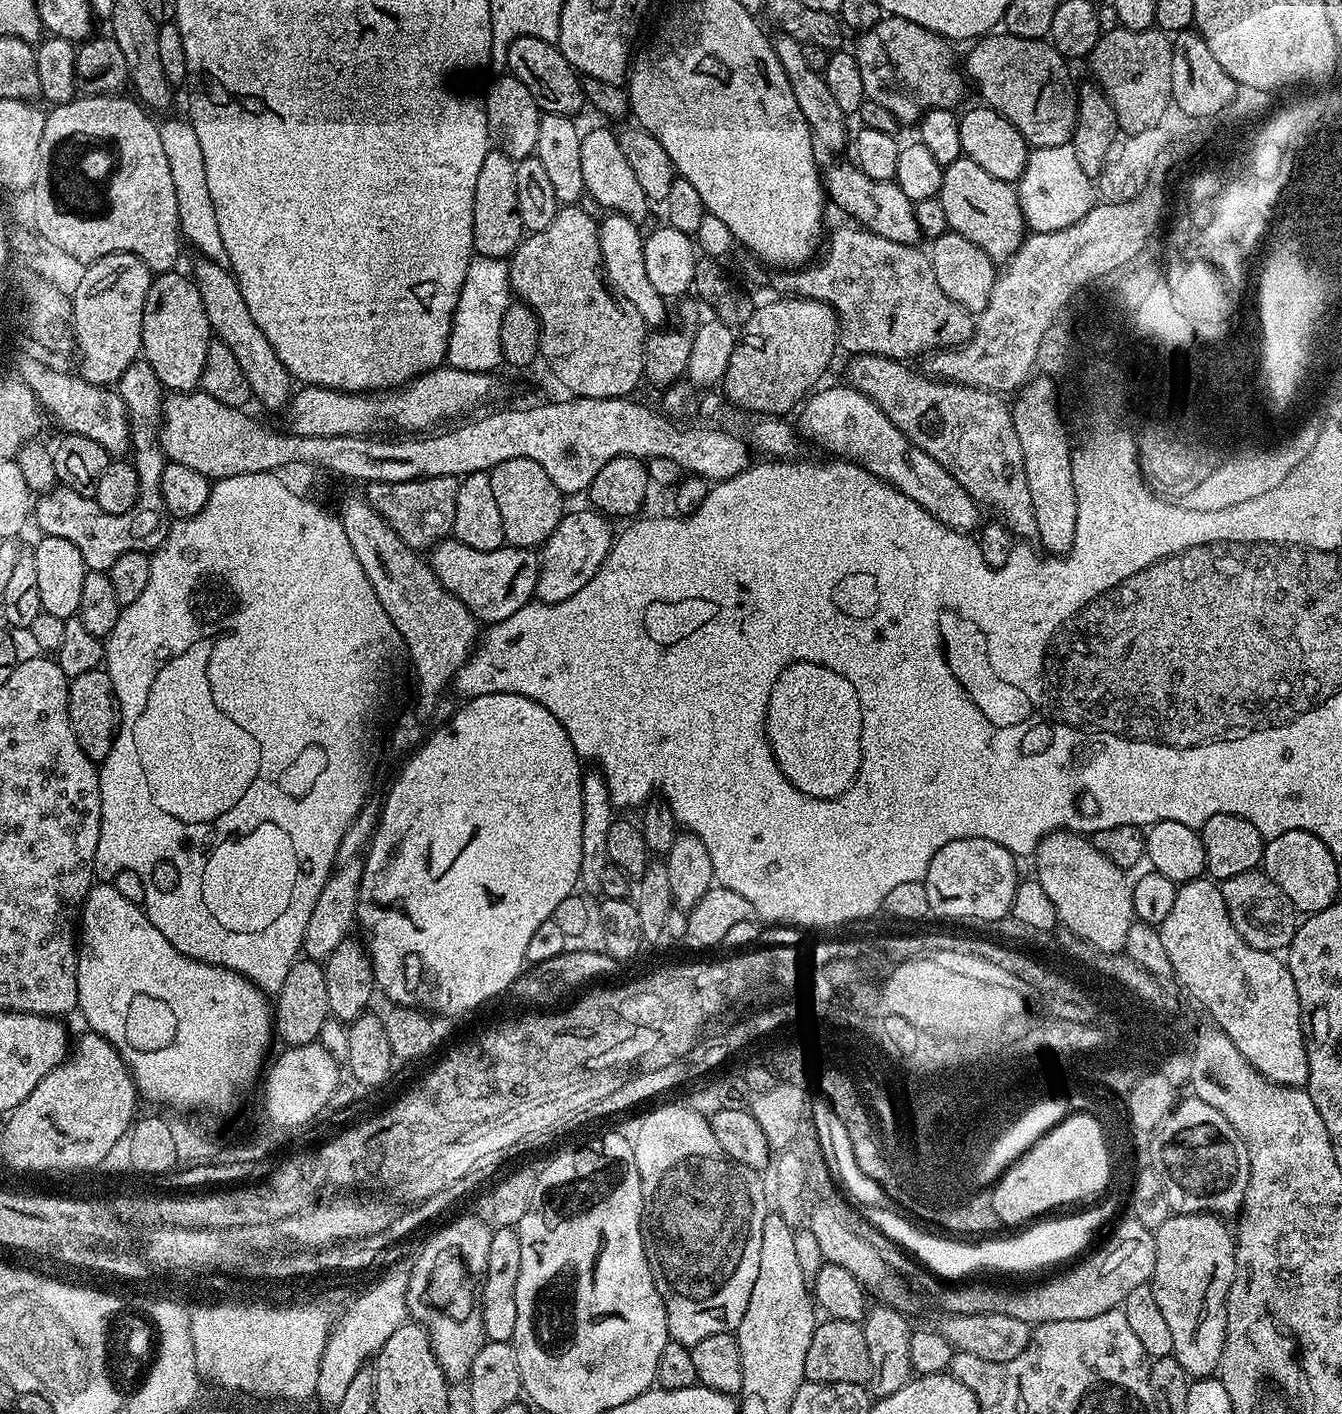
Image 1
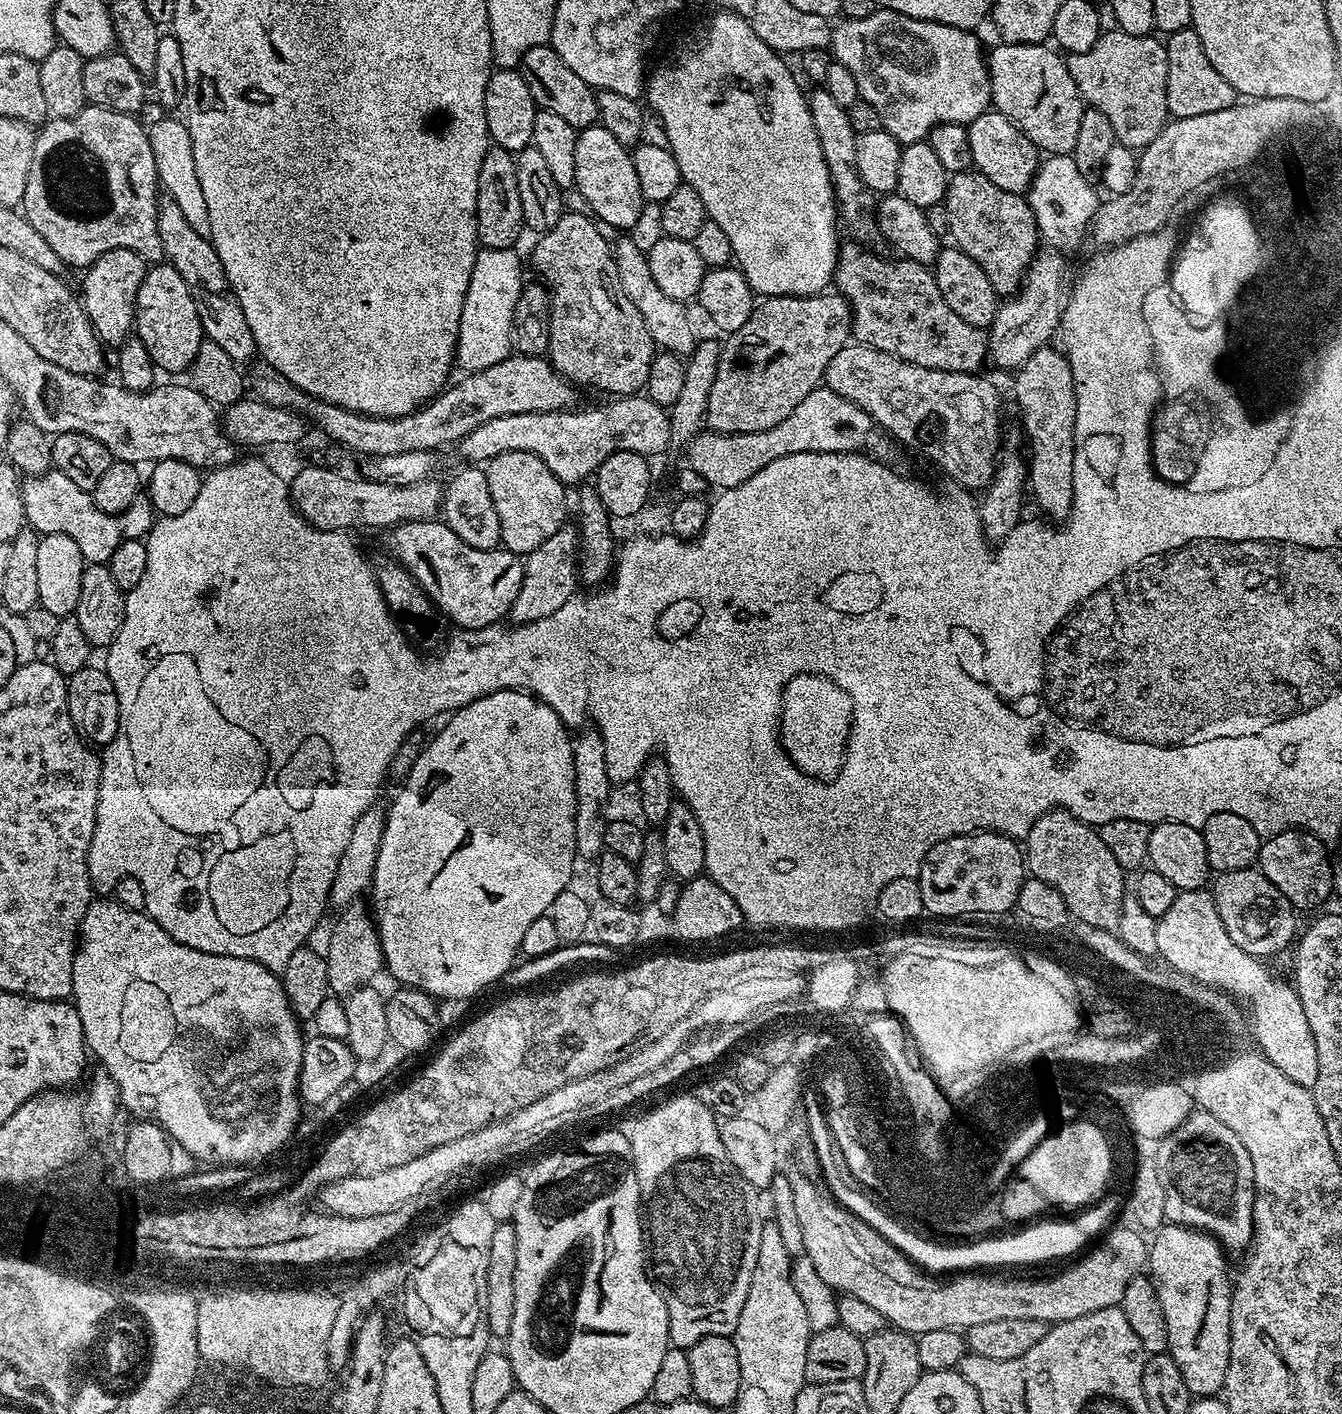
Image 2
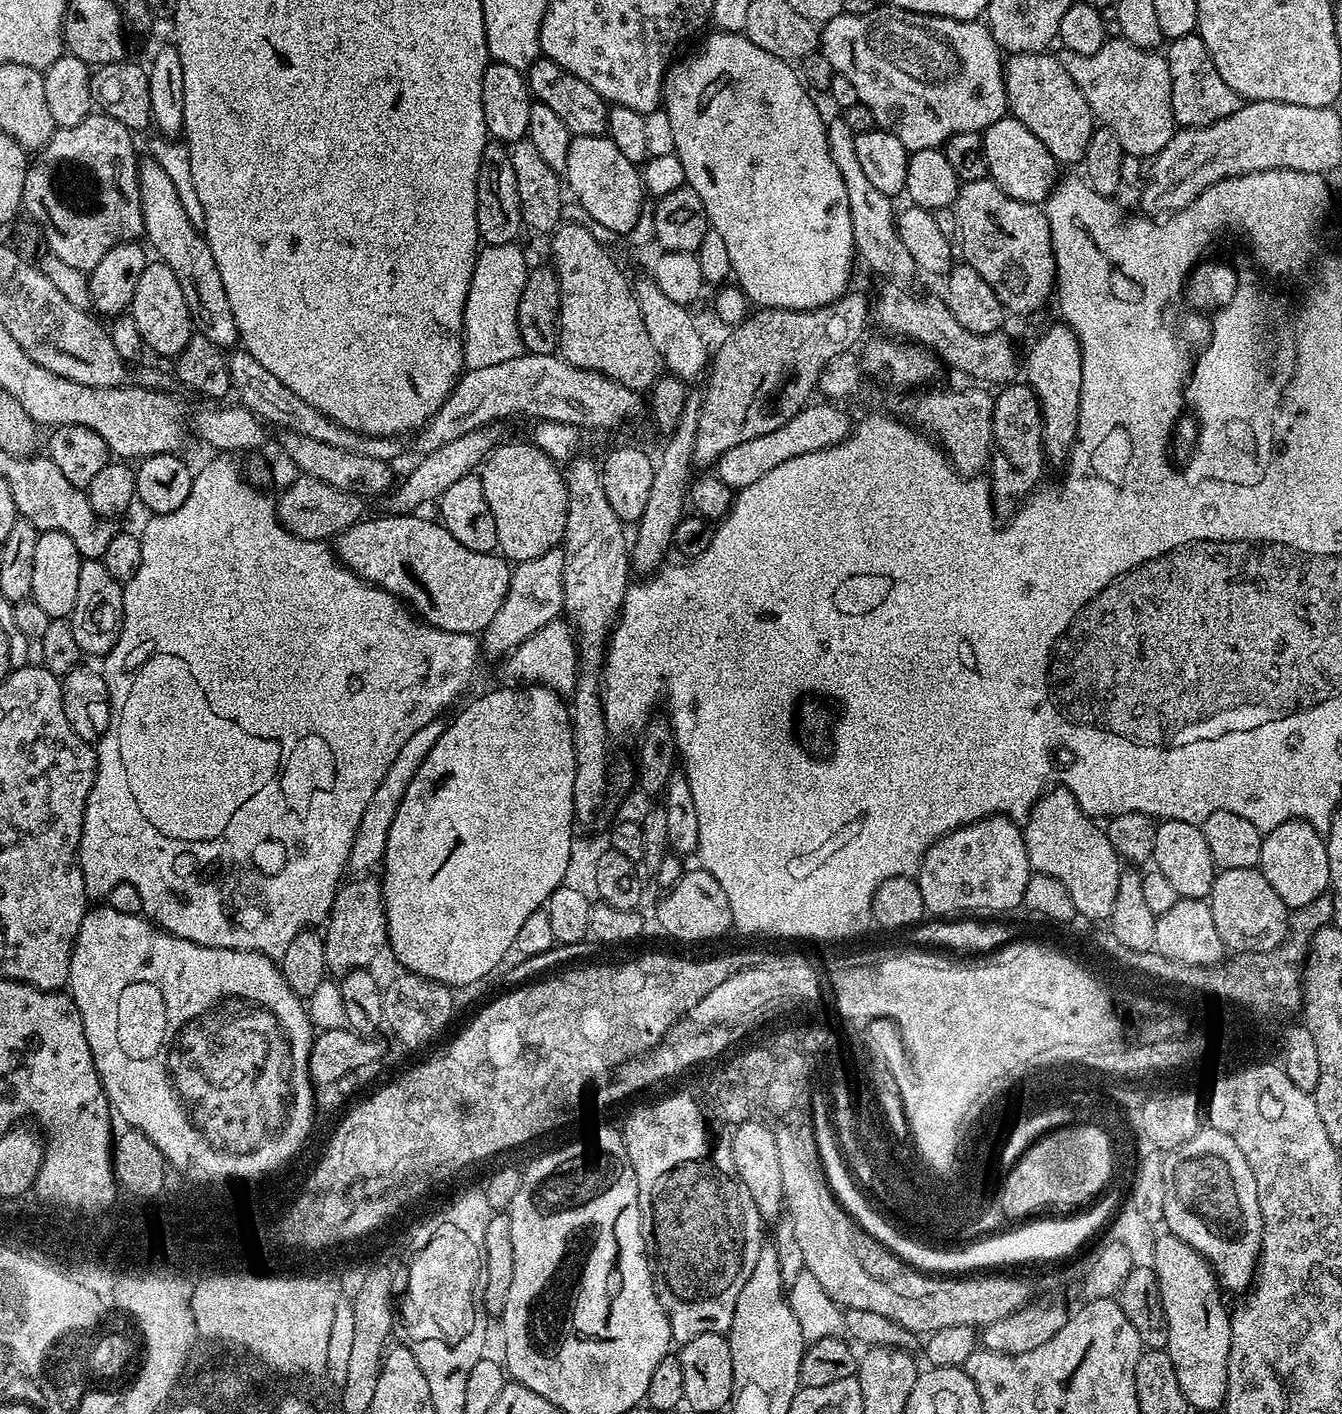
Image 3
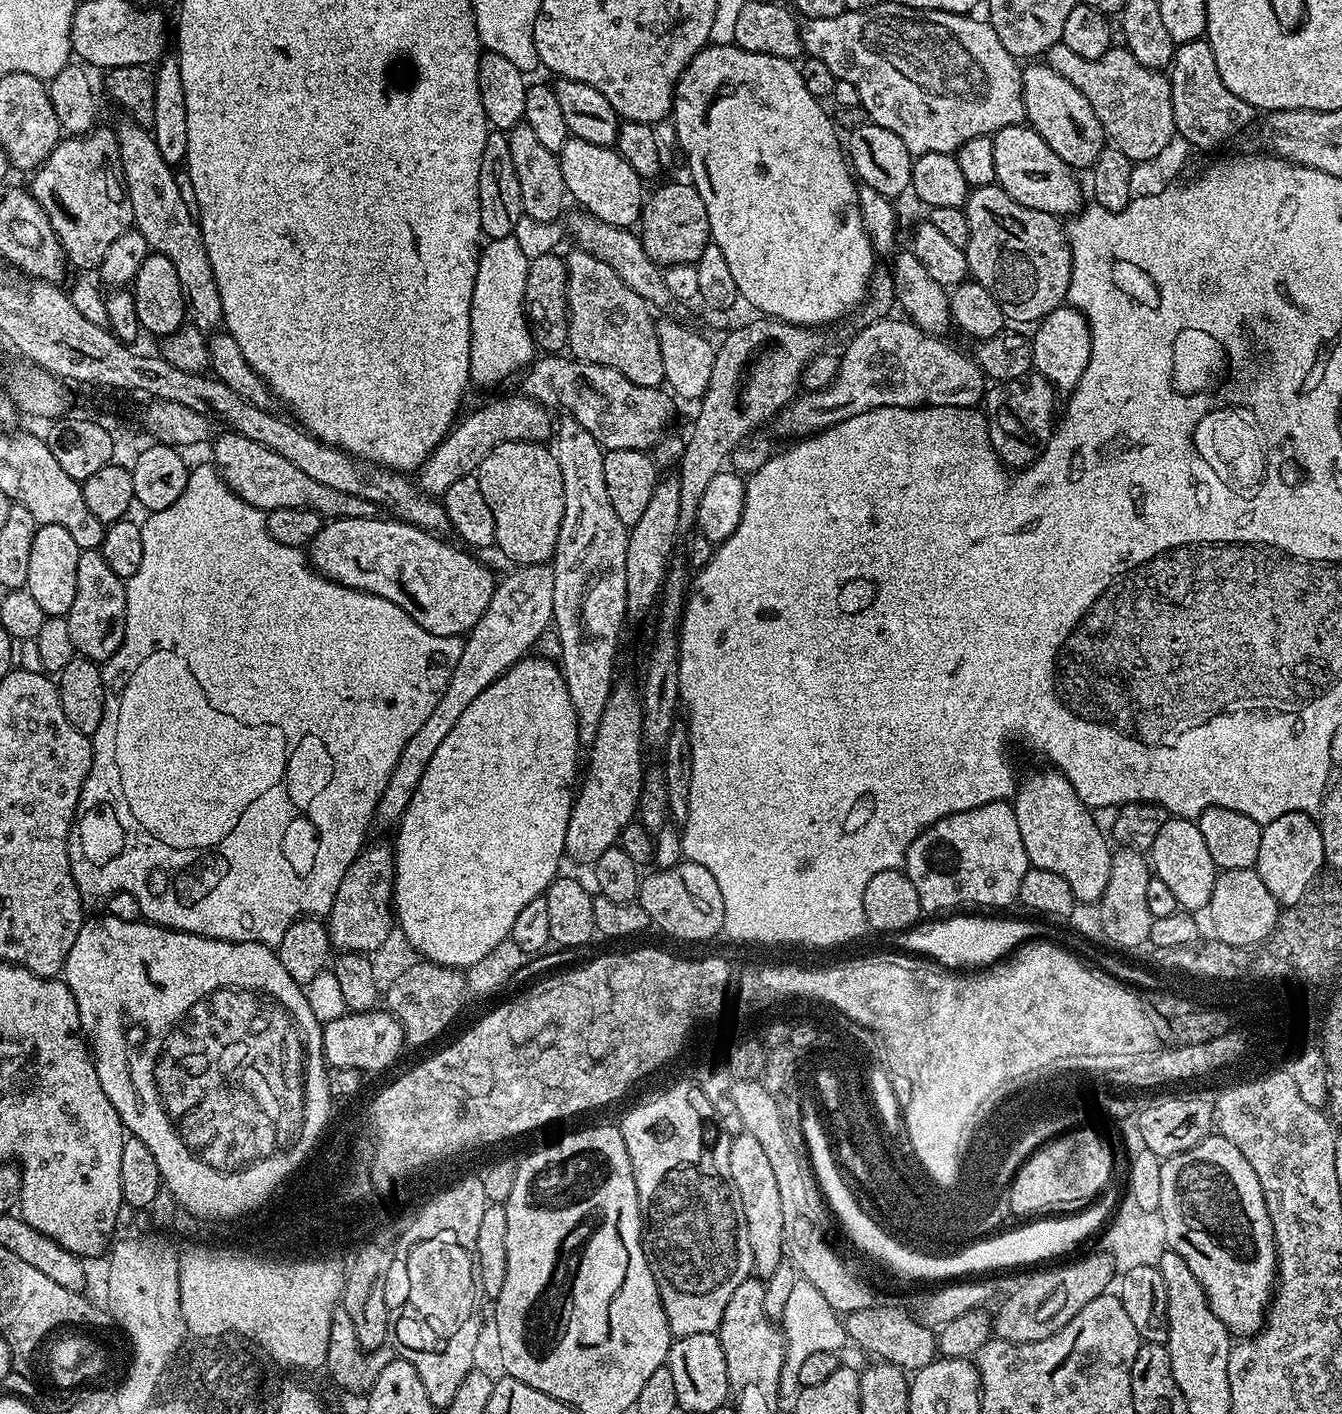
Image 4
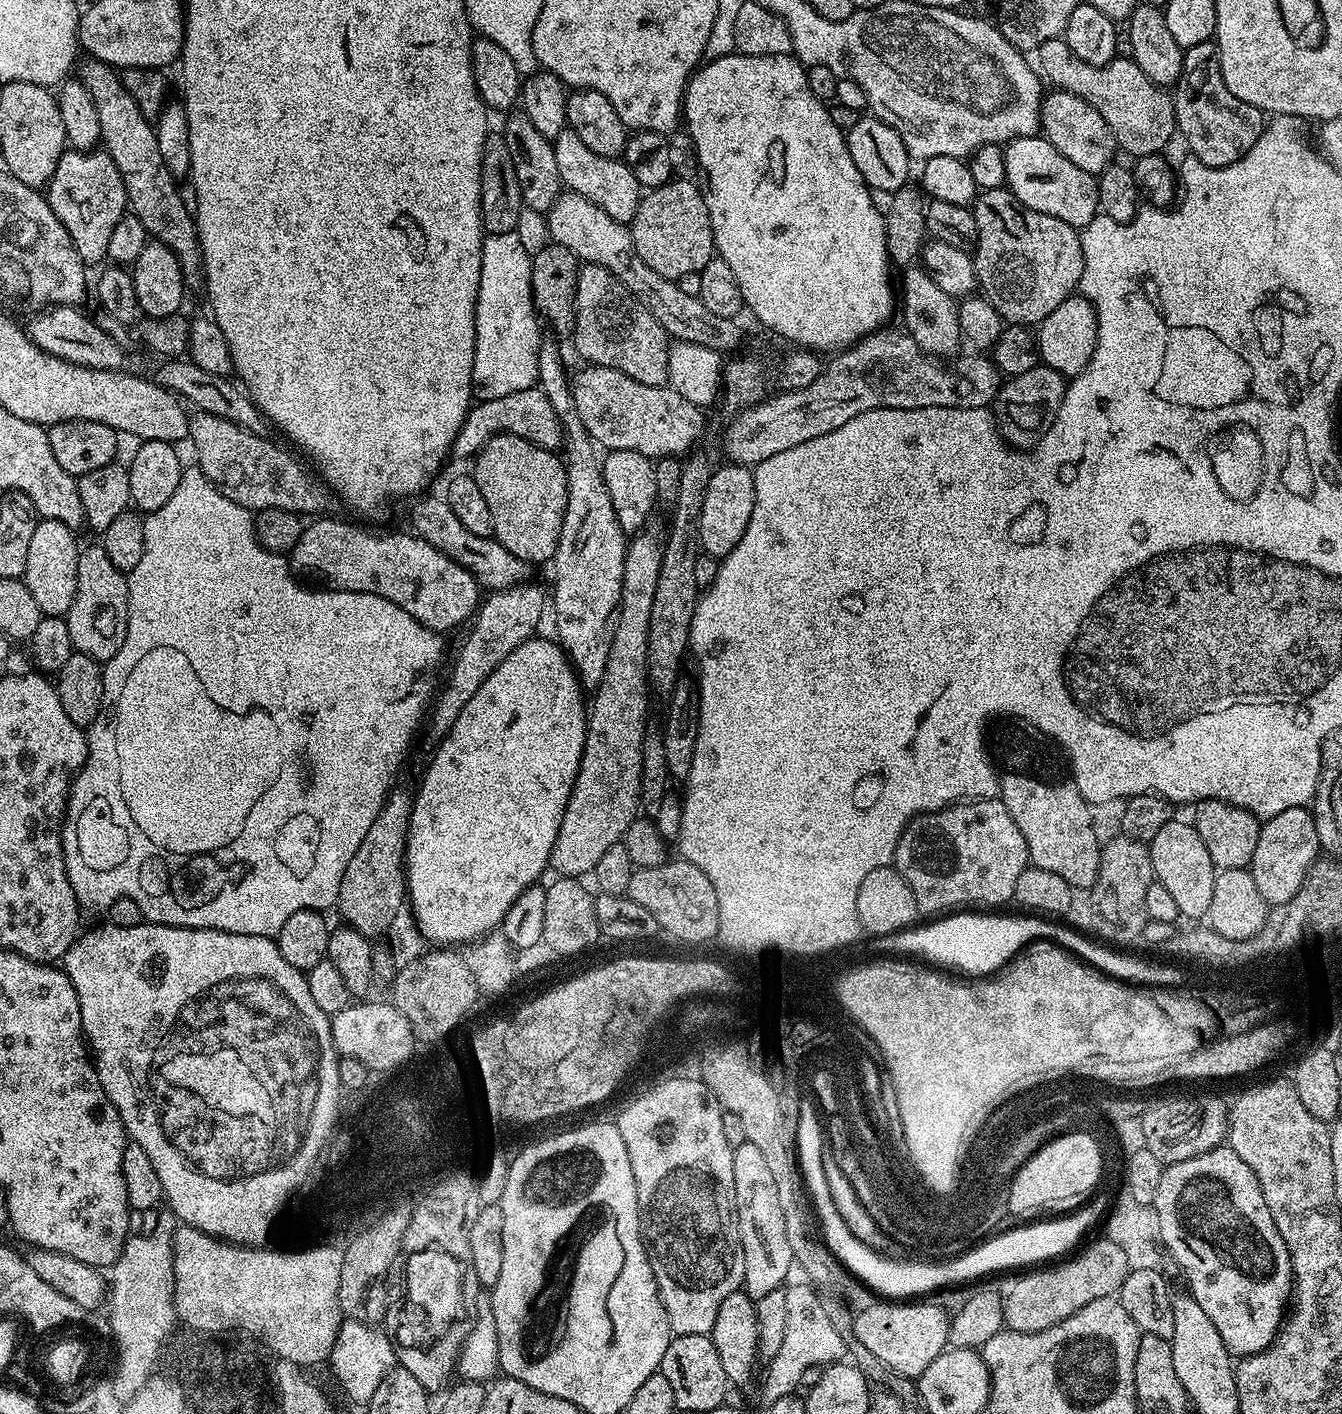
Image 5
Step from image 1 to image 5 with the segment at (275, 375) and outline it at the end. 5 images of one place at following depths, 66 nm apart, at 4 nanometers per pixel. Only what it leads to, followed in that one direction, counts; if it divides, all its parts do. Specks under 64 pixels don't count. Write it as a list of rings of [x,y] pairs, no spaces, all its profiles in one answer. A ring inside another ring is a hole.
[[[89,59],[88,65],[78,73],[81,84],[86,86],[94,106],[98,110],[100,138],[103,147],[114,158],[114,166],[122,174],[126,186],[131,215],[146,226],[149,237],[157,244],[165,244],[178,258],[189,289],[200,288],[204,283],[204,259],[200,253],[200,239],[196,233],[194,216],[187,212],[186,202],[180,196],[177,177],[170,174],[162,153],[158,150],[156,129],[138,110],[134,98],[126,94],[117,69],[101,60]]]

